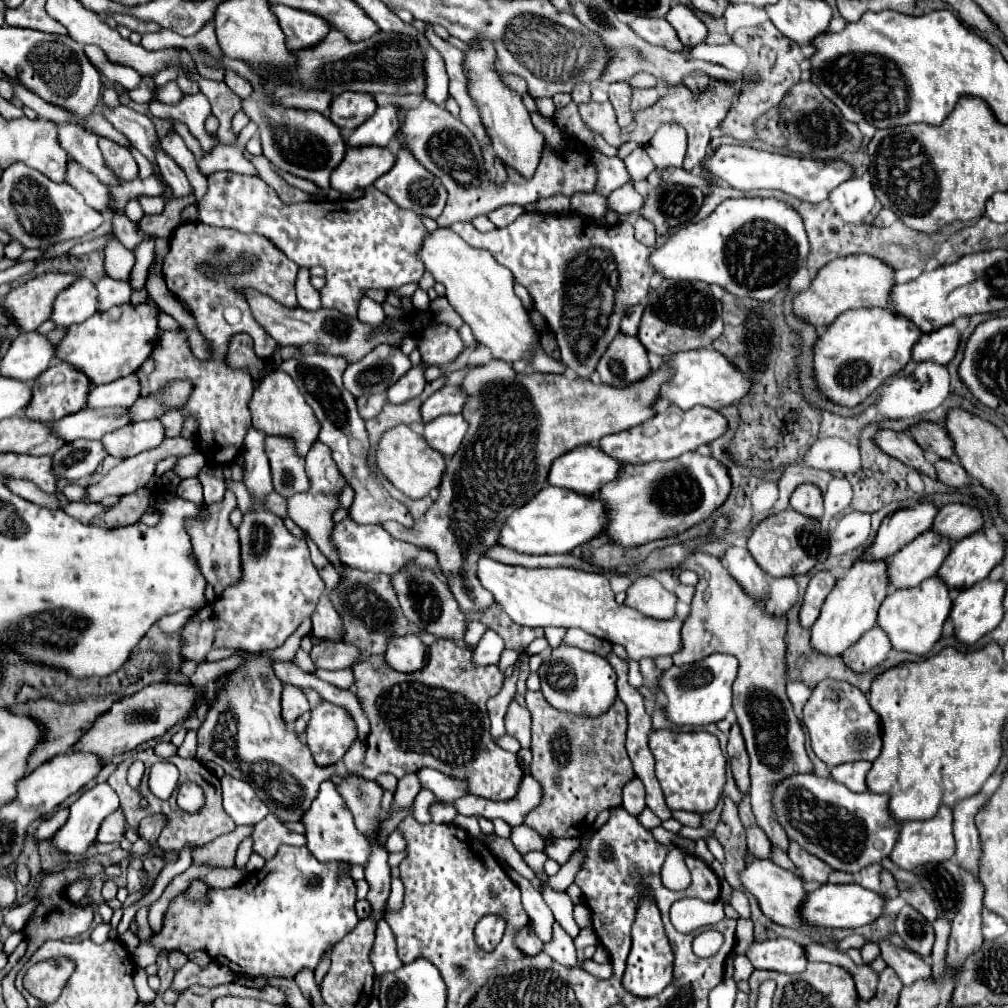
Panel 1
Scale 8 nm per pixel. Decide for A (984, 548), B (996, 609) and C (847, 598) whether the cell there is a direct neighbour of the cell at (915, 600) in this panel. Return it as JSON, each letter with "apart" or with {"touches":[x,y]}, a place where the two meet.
{"A":{"touches":[943,580]},"B":{"touches":[950,608]},"C":{"touches":[880,606]}}

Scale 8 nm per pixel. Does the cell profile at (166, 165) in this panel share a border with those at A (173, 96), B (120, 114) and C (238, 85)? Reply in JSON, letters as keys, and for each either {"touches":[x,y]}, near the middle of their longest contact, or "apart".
{"A":"apart","B":{"touches":[155,150]},"C":"apart"}

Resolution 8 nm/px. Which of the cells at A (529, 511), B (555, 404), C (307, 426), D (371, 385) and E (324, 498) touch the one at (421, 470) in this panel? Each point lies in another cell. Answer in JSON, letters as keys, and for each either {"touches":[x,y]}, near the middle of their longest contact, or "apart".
{"A":"apart","B":{"touches":[444,473]},"C":"apart","D":"apart","E":"apart"}

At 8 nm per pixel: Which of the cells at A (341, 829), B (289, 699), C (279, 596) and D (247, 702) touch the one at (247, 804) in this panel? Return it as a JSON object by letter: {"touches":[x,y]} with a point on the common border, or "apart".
{"A":"apart","B":"apart","C":"apart","D":{"touches":[253,788]}}

